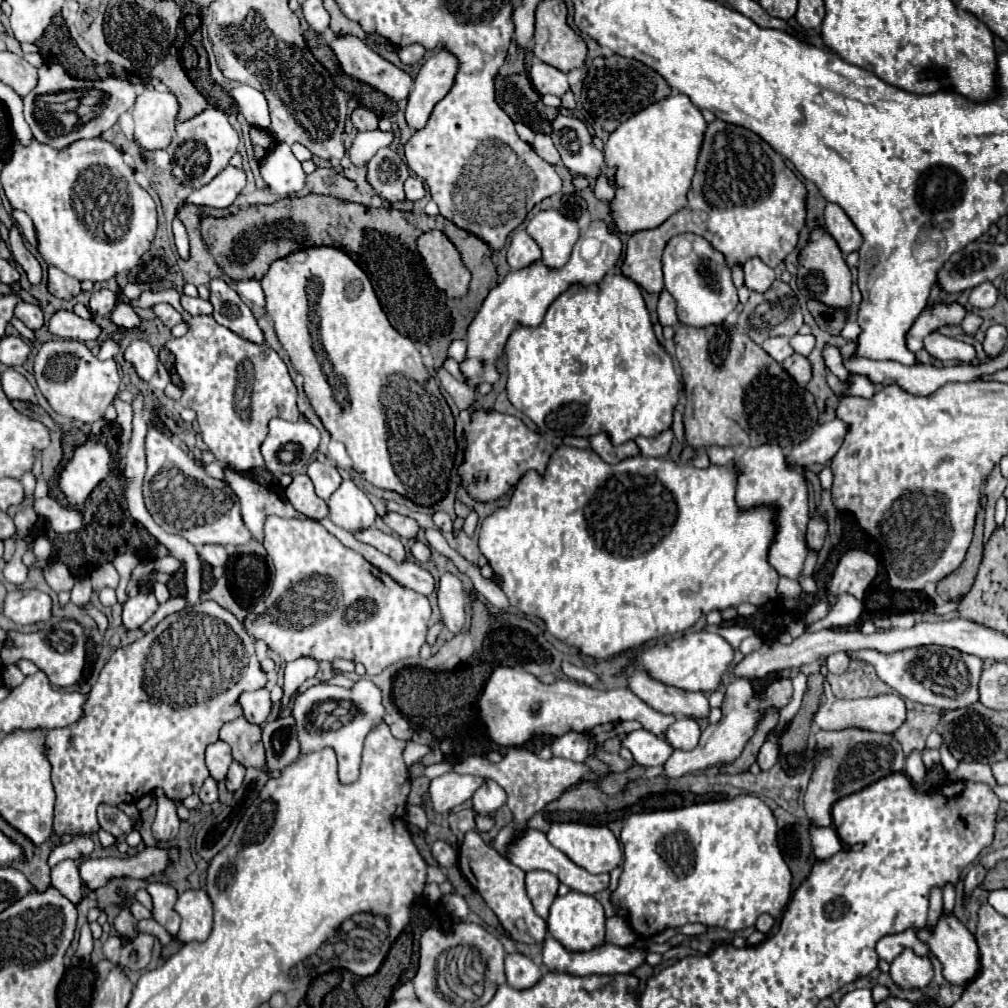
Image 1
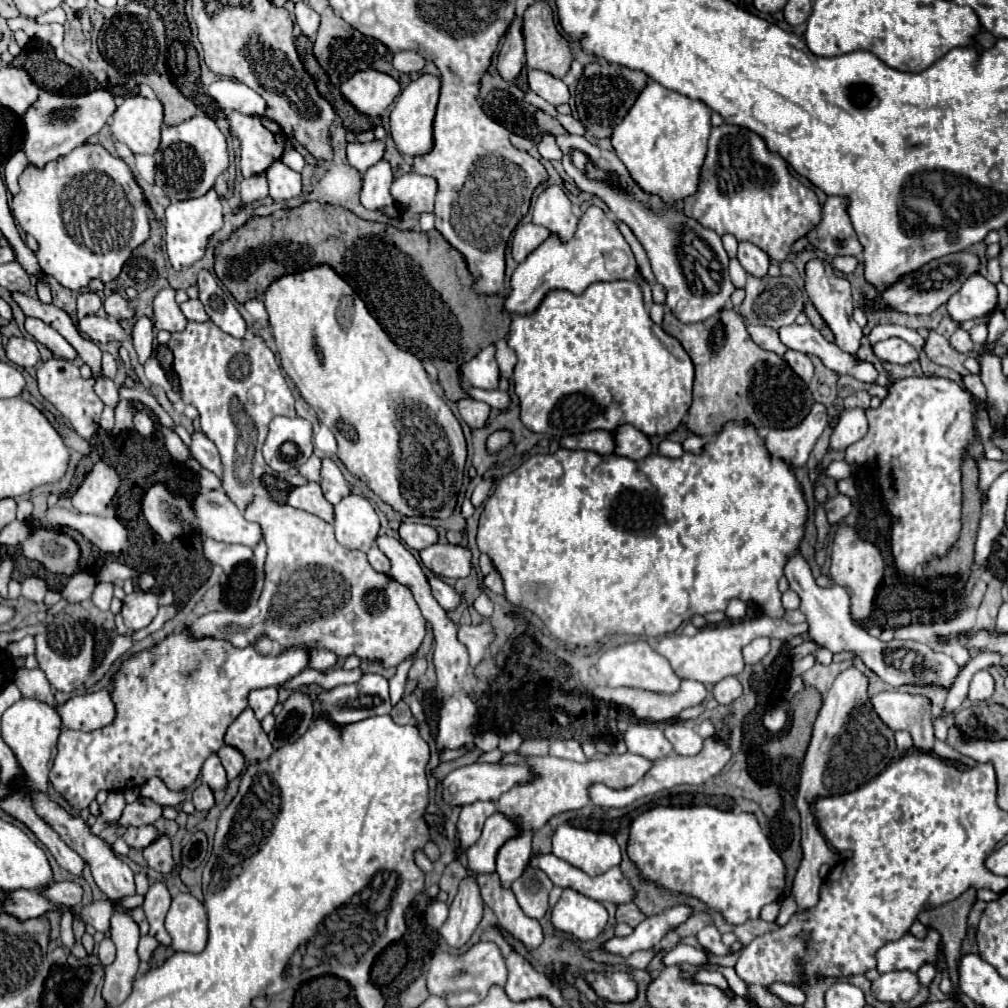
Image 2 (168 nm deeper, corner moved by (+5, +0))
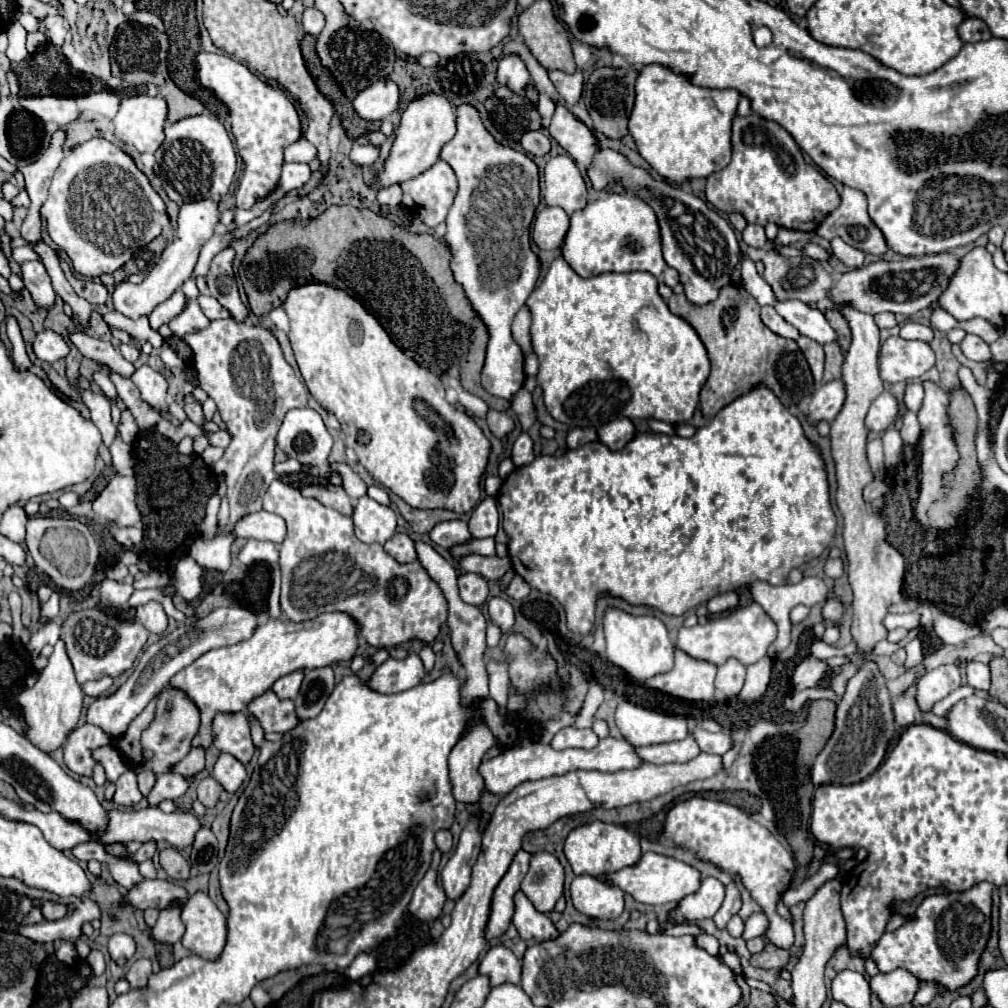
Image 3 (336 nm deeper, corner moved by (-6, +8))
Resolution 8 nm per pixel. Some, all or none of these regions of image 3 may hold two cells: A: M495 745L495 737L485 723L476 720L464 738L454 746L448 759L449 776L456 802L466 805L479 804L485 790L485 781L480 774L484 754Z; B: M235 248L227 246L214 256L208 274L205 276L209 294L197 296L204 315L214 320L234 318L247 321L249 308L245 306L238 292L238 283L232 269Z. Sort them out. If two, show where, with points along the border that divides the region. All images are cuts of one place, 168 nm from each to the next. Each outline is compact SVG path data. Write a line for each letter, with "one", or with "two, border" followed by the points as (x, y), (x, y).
A: one
B: two, border (208, 294), (213, 296), (230, 313), (231, 317)

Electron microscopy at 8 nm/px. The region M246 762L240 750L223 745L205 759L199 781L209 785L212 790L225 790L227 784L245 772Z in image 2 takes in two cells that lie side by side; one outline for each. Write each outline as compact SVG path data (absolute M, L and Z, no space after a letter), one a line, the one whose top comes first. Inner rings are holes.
M224 744L217 752L223 768L225 768L228 782L233 781L239 775L242 776L242 773L245 772L246 762L240 750Z
M217 751L210 753L209 757L203 762L199 781L209 785L209 788L214 791L227 788L226 771L223 768Z

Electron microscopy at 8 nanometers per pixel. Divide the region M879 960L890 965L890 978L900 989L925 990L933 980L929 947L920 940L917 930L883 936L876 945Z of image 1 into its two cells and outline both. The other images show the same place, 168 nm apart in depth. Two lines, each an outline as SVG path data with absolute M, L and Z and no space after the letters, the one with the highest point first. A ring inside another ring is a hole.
M915 929L883 936L875 948L879 960L887 961L888 964L892 963L906 949L912 949L919 957L926 957L930 953L929 947L920 940Z
M906 949L890 965L890 978L900 989L925 990L933 980L934 970L928 956L919 957Z

